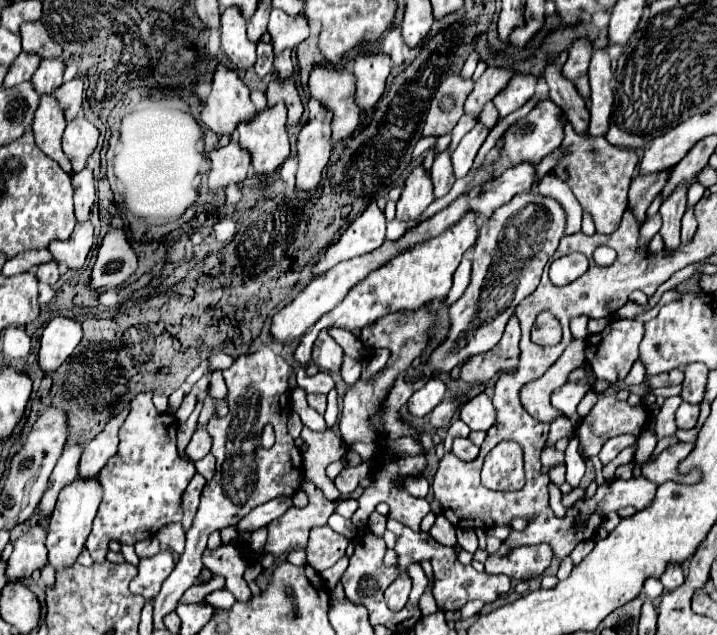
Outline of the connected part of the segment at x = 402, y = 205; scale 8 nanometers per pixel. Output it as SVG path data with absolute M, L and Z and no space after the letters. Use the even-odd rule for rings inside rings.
M419 164L417 168L413 168L409 178L405 180L403 194L397 202L397 218L399 220L417 218L433 200L435 196L433 196L431 174Z

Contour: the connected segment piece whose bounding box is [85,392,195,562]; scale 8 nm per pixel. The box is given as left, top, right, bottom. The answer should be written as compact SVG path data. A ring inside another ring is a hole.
M141 392L131 400L131 412L119 430L119 452L109 458L99 472L103 500L85 542L95 562L105 560L111 540L137 544L139 540L155 536L165 524L181 522L181 496L195 474L195 466L177 454L177 418L157 412L151 398L153 392Z

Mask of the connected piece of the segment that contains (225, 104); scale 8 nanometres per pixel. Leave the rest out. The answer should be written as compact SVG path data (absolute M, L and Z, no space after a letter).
M217 64L213 92L201 112L203 124L221 136L233 132L239 122L251 120L251 116L255 116L255 106L249 98L249 88L241 82L237 72Z

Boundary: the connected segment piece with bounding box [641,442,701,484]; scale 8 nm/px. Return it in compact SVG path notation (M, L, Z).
M677 442L677 444L669 446L667 450L663 450L653 462L645 462L641 472L655 484L663 484L667 480L675 480L679 484L697 484L701 480L699 470L691 470L687 474L679 472L679 462L685 460L691 450L693 450L693 444Z

